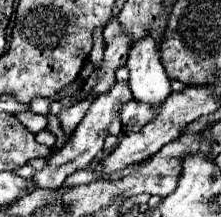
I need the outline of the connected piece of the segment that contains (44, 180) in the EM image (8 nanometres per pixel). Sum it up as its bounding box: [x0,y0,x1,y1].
[30,84,132,190]

